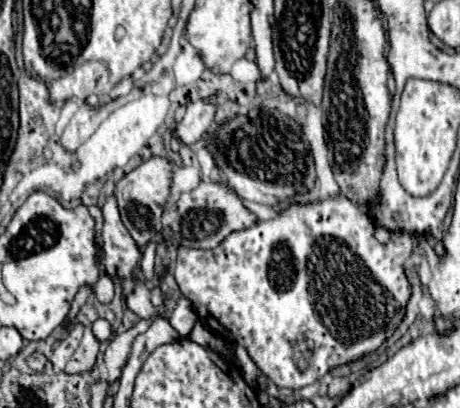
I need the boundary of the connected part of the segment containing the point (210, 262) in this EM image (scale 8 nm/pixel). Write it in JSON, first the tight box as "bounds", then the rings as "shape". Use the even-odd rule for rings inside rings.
{"bounds":[176,193,416,389],"shape":[[[342,193],[330,199],[314,201],[314,203],[290,203],[284,211],[280,211],[278,217],[270,221],[258,221],[256,225],[230,233],[216,249],[212,251],[198,251],[198,249],[178,249],[178,261],[176,261],[176,283],[186,299],[190,299],[198,319],[206,323],[214,333],[218,333],[222,339],[236,343],[248,351],[252,361],[258,365],[258,369],[270,377],[278,387],[288,387],[288,389],[302,389],[318,379],[322,379],[334,365],[348,363],[354,357],[362,357],[364,353],[370,353],[382,345],[384,339],[388,339],[394,329],[400,325],[404,317],[404,309],[410,297],[410,283],[406,279],[402,263],[410,257],[412,249],[416,245],[416,235],[406,235],[406,233],[392,233],[392,239],[388,245],[380,245],[374,237],[374,223],[366,213],[360,213],[360,209]]]}

